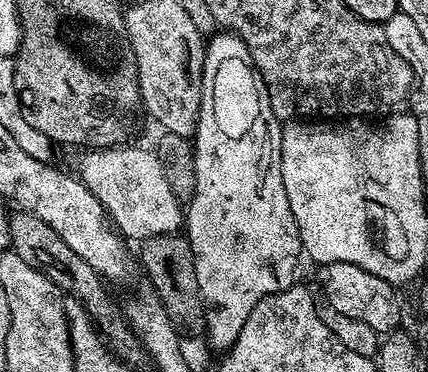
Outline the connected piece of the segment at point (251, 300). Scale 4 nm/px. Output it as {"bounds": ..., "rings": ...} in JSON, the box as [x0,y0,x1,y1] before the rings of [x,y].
{"bounds":[185,32,303,352],"rings":[[[234,32],[210,35],[203,51],[203,87],[193,135],[197,188],[185,210],[185,237],[195,257],[207,342],[218,352],[230,350],[237,336],[241,336],[249,312],[257,308],[264,296],[288,290],[297,282],[295,269],[299,266],[303,245],[281,176],[282,139],[281,120],[269,104],[267,89],[249,56],[249,48],[245,48]]]}

